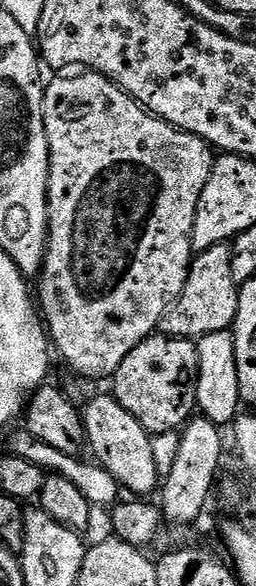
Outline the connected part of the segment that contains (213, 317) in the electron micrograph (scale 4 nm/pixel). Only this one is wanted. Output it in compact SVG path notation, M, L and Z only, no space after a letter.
M230 242L218 243L191 260L191 272L181 297L163 314L159 331L178 339L200 340L204 335L231 331L239 308L240 284L233 281L233 257Z

